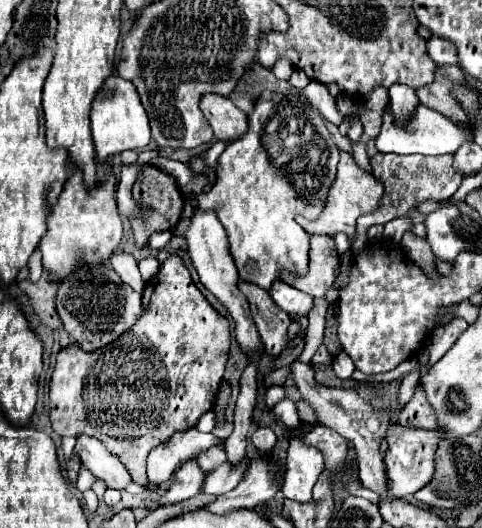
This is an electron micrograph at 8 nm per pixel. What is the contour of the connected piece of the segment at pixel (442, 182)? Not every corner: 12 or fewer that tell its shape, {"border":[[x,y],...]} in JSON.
{"border":[[452,156],[370,158],[384,184],[376,212],[360,216],[352,252],[368,228],[426,200],[448,200],[462,182]]}

